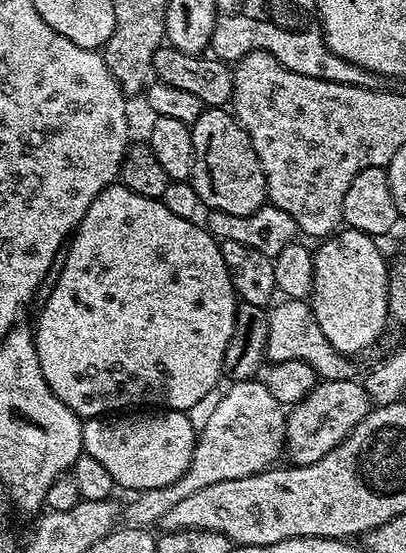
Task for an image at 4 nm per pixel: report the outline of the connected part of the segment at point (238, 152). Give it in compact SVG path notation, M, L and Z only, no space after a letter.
M207 107L192 125L195 167L191 184L202 206L227 211L227 215L251 215L266 204L263 167L247 131L225 107Z

